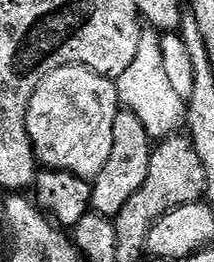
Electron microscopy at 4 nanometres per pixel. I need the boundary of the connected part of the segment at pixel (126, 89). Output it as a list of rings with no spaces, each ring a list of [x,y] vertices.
[[[151,33],[144,34],[137,57],[133,57],[133,65],[129,65],[129,69],[125,69],[125,73],[118,76],[117,82],[122,102],[141,117],[147,131],[152,133],[167,131],[163,133],[171,133],[178,128],[175,126],[182,119],[184,122],[188,118],[188,104],[173,89],[173,84],[169,81],[169,73],[166,72],[162,45],[158,38],[155,37],[154,39],[151,36]]]

